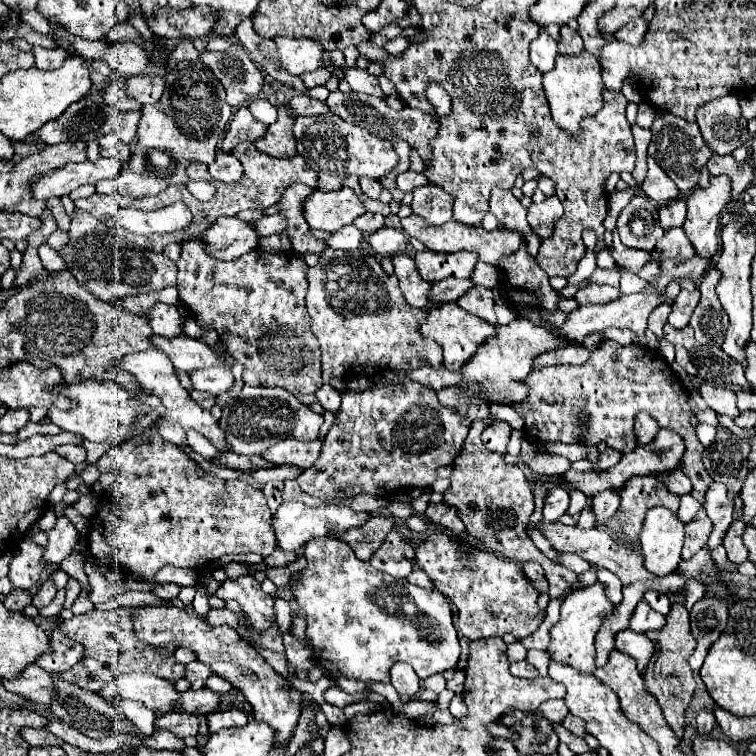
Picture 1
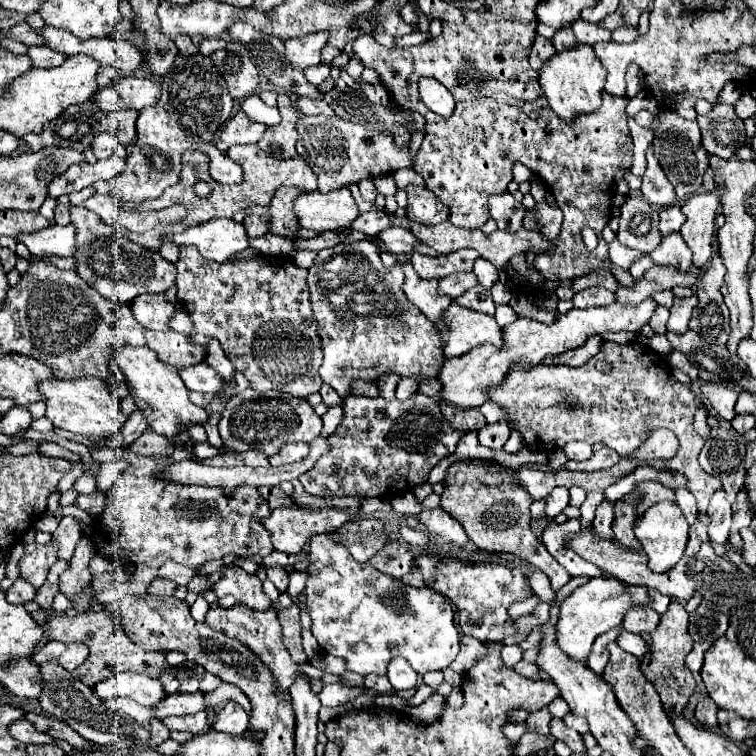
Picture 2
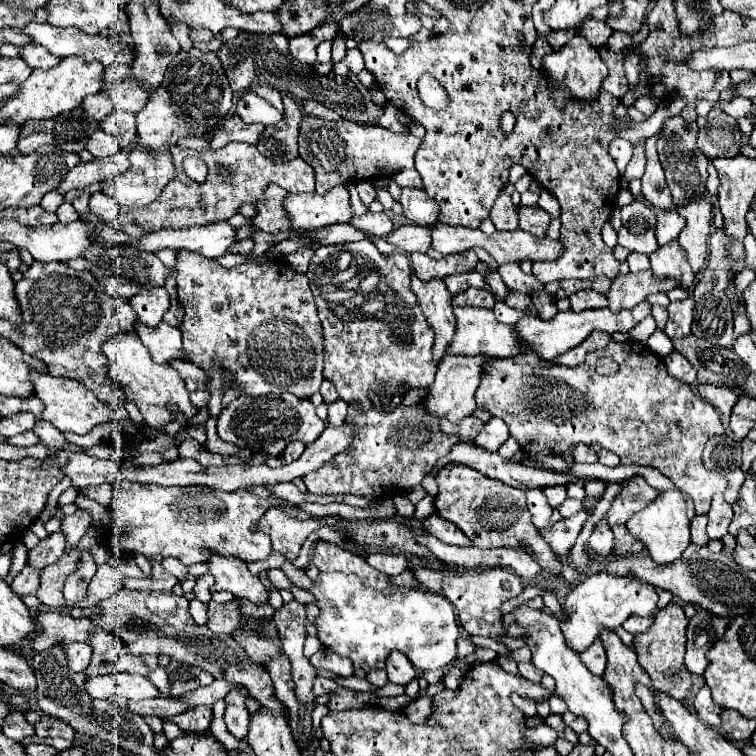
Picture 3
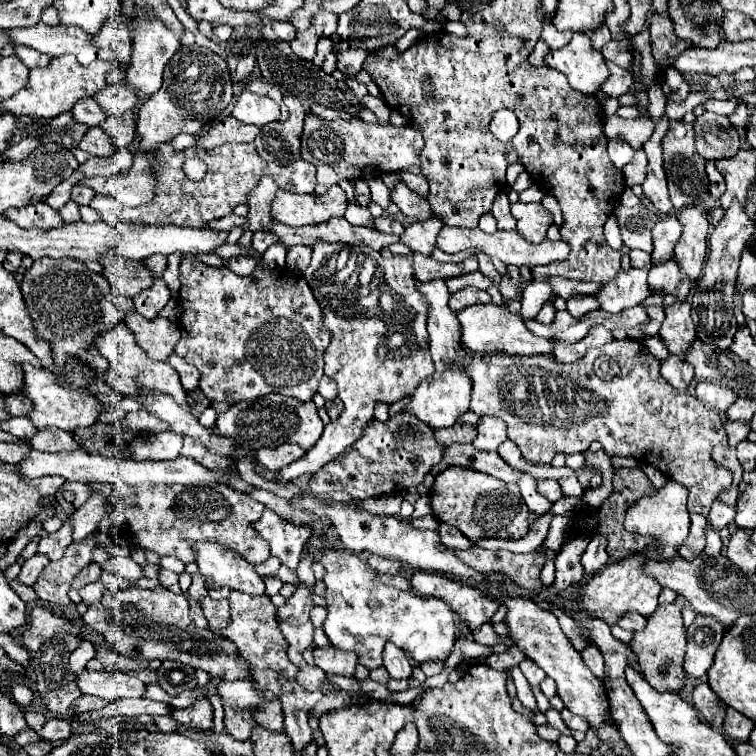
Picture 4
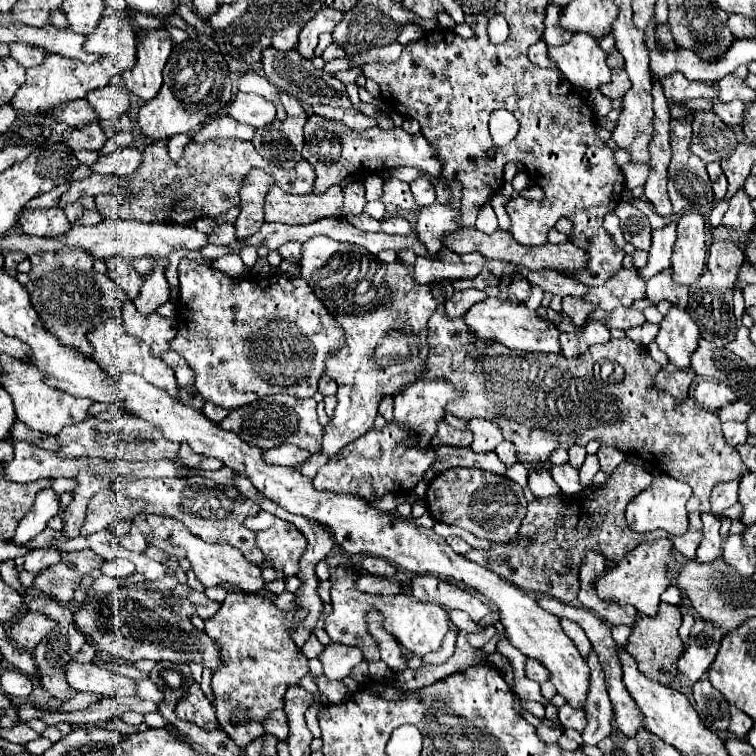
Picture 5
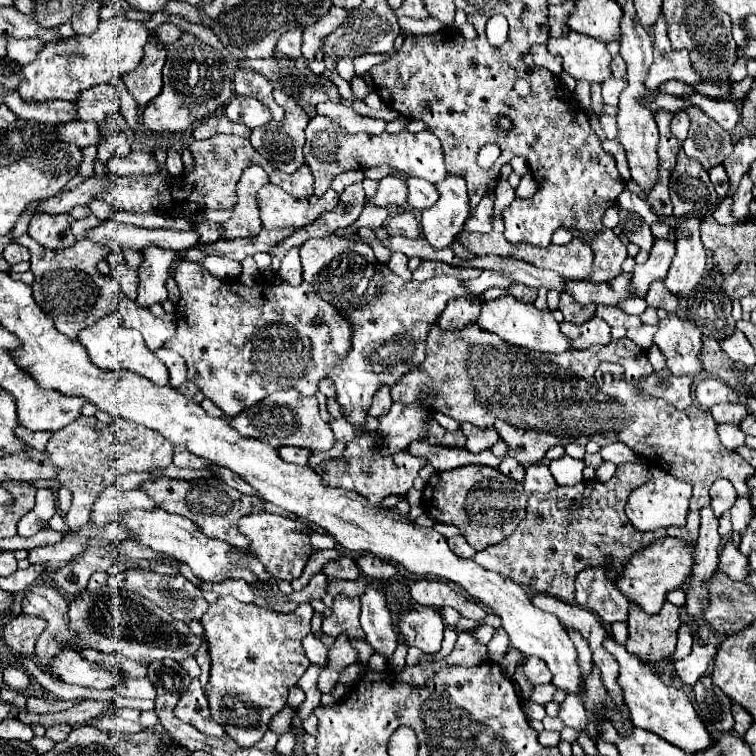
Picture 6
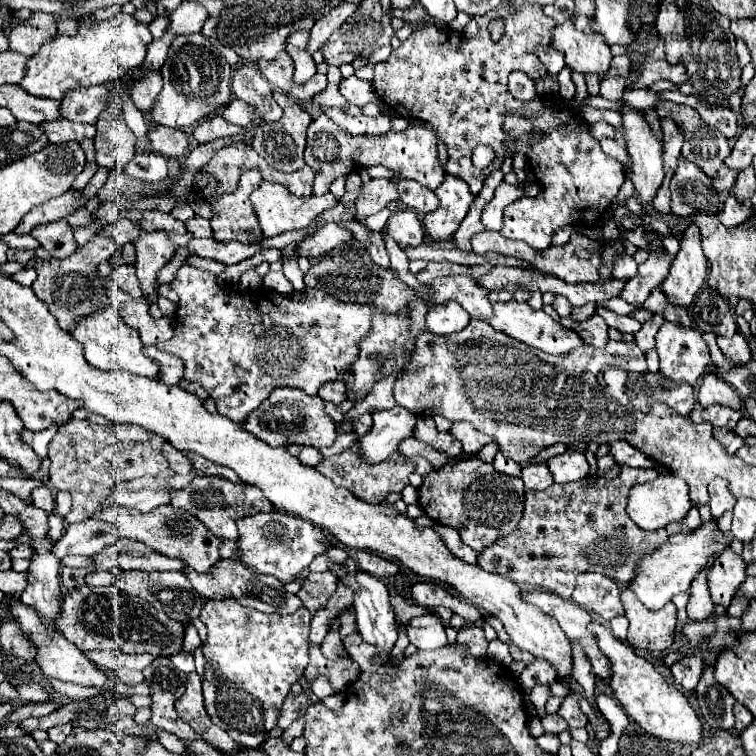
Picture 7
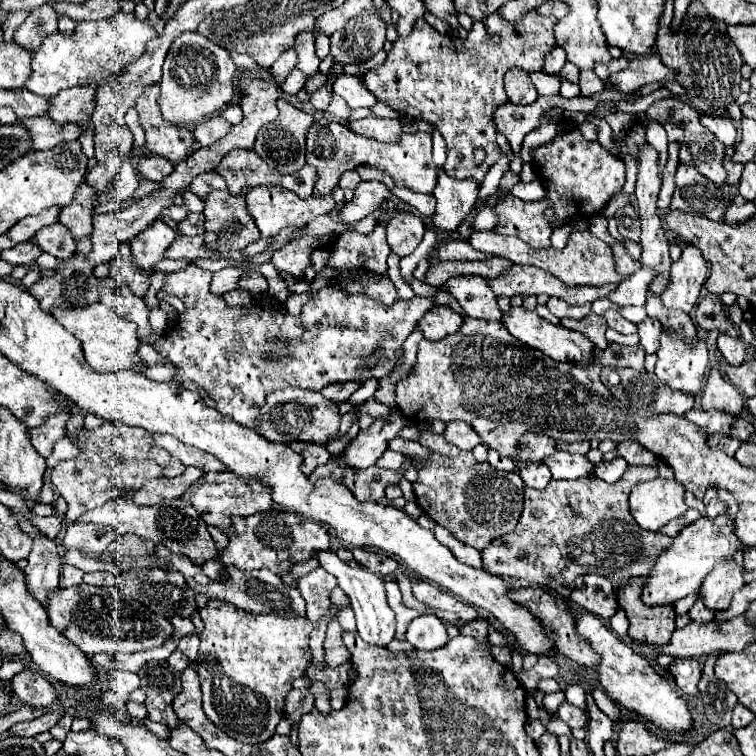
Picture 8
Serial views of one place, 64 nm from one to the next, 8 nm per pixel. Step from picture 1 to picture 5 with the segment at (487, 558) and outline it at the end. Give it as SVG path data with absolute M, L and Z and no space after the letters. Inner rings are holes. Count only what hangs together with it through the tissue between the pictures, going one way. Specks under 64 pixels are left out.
M418 576L412 580L412 596L420 602L434 602L442 608L458 608L464 610L474 622L482 620L490 614L490 606L484 604L480 598L472 596L468 590L460 586L440 580L436 576Z

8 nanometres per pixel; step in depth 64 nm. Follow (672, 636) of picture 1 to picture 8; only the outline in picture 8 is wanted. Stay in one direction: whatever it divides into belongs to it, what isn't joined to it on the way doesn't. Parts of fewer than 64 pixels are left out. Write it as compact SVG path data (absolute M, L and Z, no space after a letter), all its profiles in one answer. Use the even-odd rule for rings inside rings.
M636 578L616 590L616 598L620 608L626 612L630 620L628 636L638 642L648 644L666 644L674 632L674 606L648 606L640 600L640 590L644 588L644 580Z

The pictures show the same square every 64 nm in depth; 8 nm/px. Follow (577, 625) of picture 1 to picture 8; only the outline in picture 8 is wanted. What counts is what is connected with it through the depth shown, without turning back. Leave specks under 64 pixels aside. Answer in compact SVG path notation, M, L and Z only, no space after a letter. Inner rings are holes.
M726 512L716 518L698 518L696 522L682 528L682 532L674 538L672 546L660 554L652 576L646 578L646 586L642 592L644 604L670 604L686 598L690 592L698 592L708 572L712 572L716 564L732 560L734 554L740 550L744 550L744 544L736 536L736 520L732 520Z

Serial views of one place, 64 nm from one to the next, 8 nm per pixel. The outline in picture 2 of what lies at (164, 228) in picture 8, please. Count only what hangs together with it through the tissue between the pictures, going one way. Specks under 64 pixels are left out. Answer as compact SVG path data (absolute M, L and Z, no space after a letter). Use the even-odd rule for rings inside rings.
M140 294L130 302L134 318L150 330L168 330L168 320L174 316L174 304L164 294Z

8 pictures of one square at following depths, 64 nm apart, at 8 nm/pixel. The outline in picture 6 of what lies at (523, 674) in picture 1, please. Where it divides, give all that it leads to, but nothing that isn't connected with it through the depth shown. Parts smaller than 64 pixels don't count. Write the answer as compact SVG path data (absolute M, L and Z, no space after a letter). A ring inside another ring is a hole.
M528 658L524 662L524 674L526 678L536 686L536 684L548 684L552 680L552 672L540 658Z

